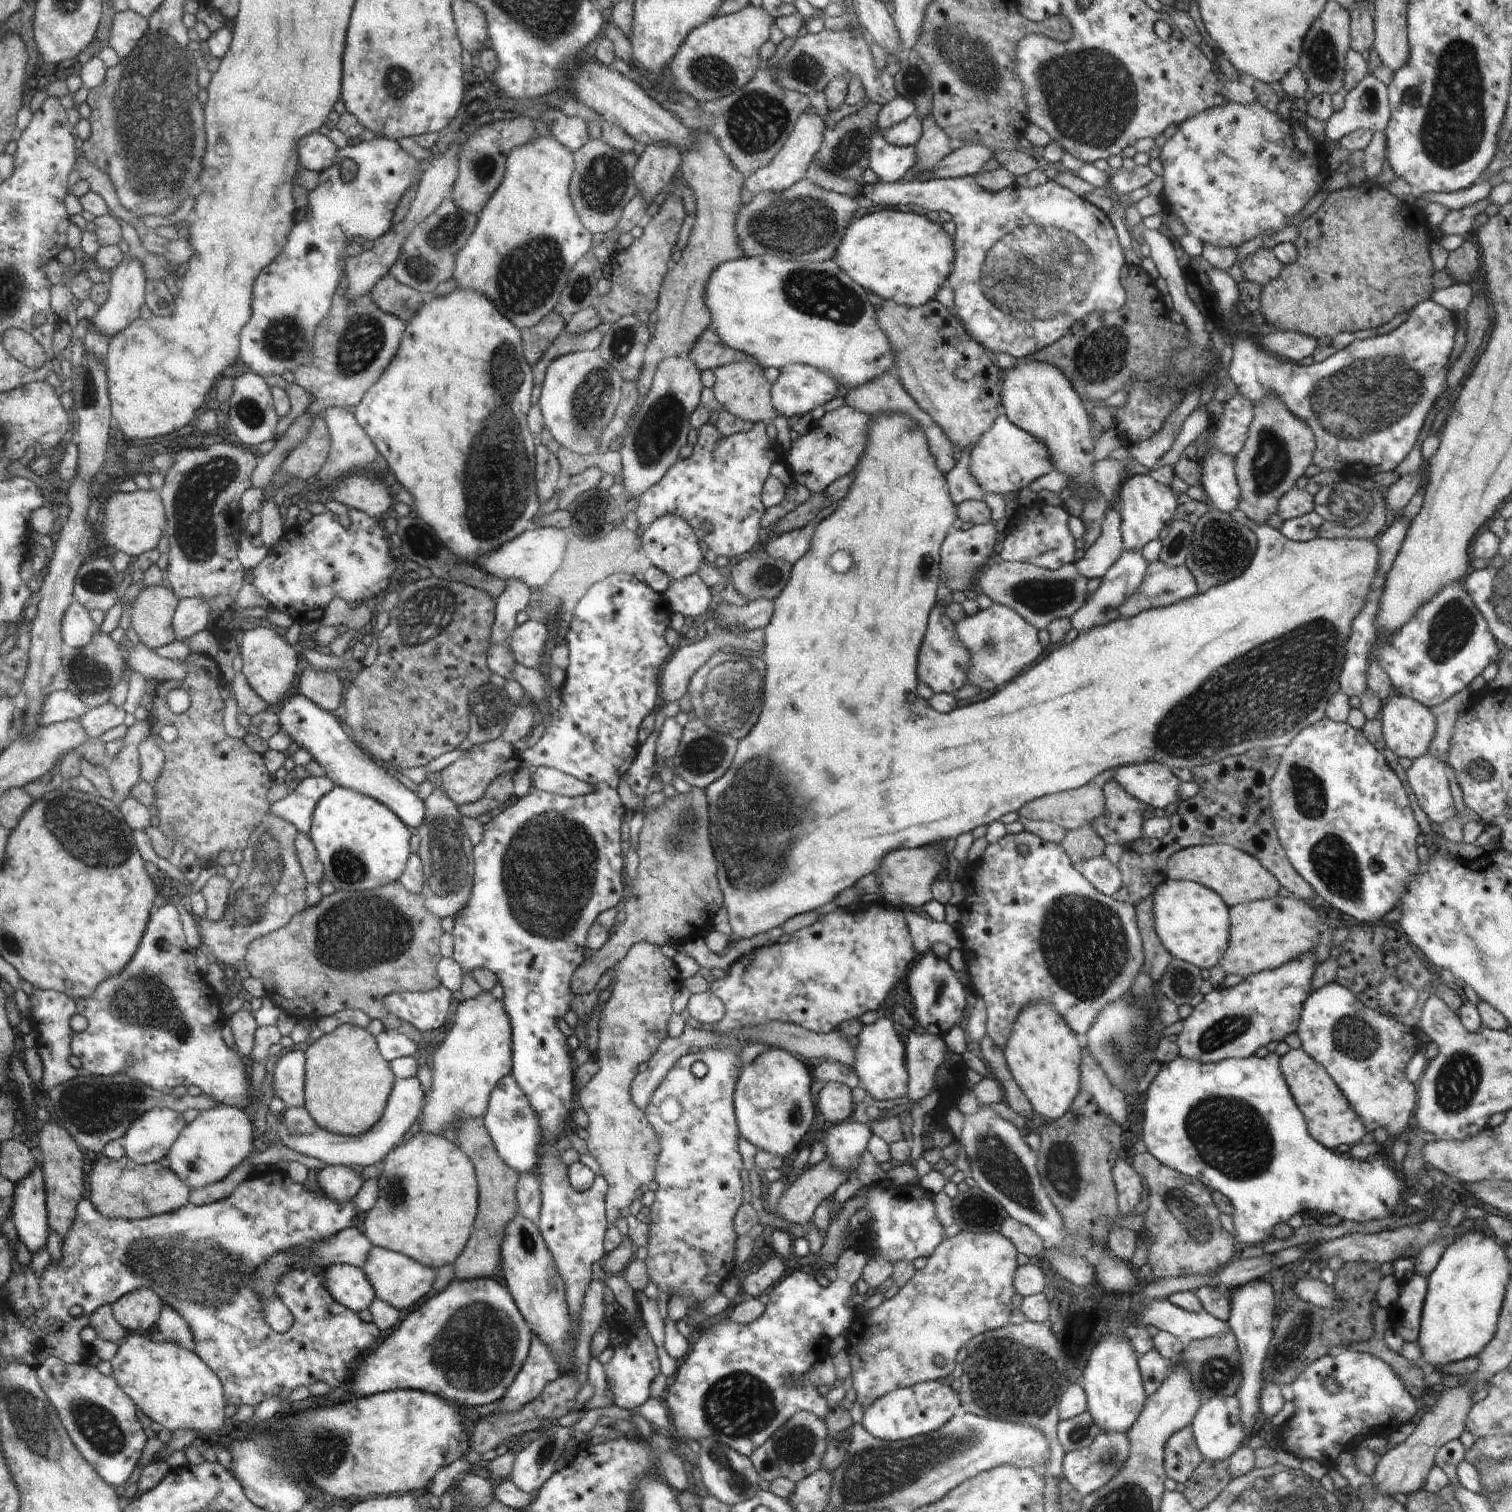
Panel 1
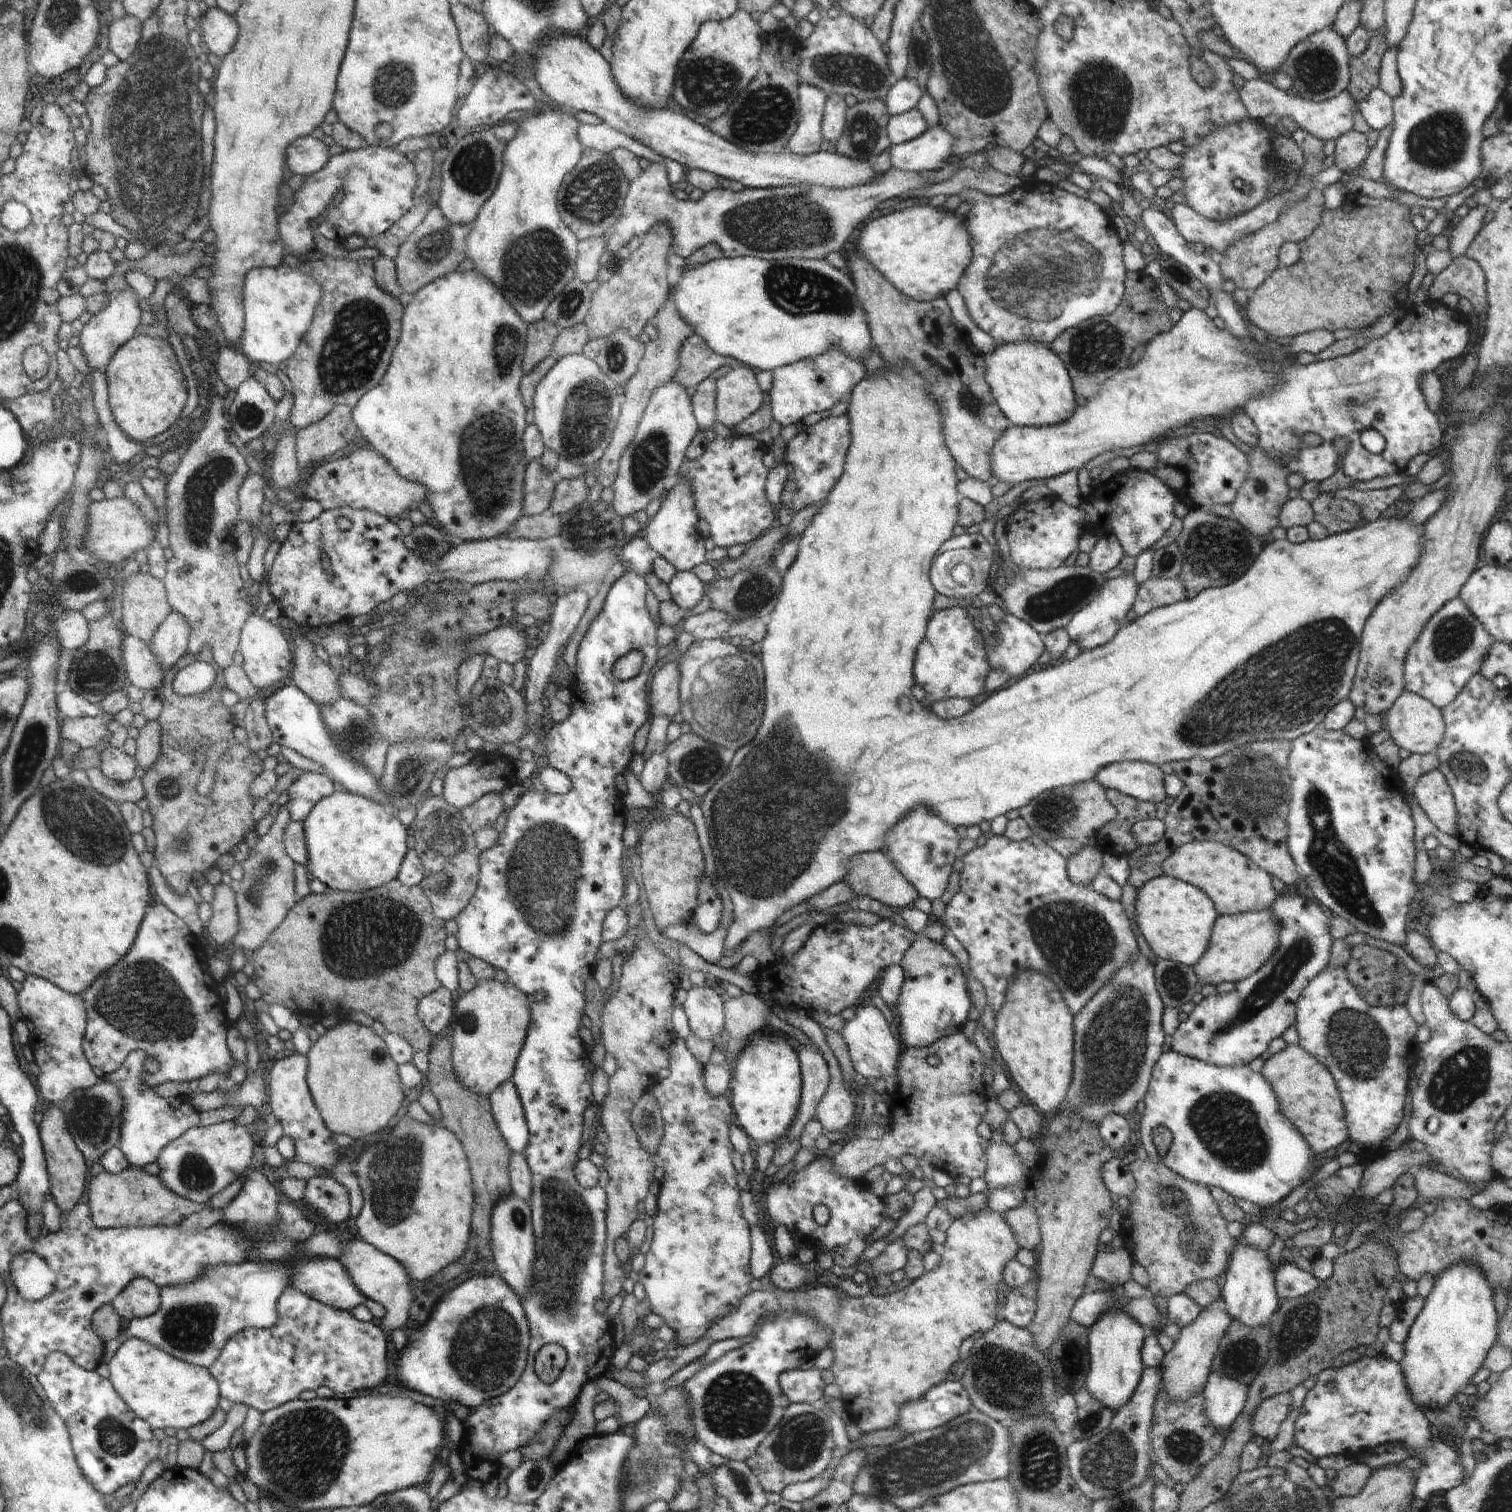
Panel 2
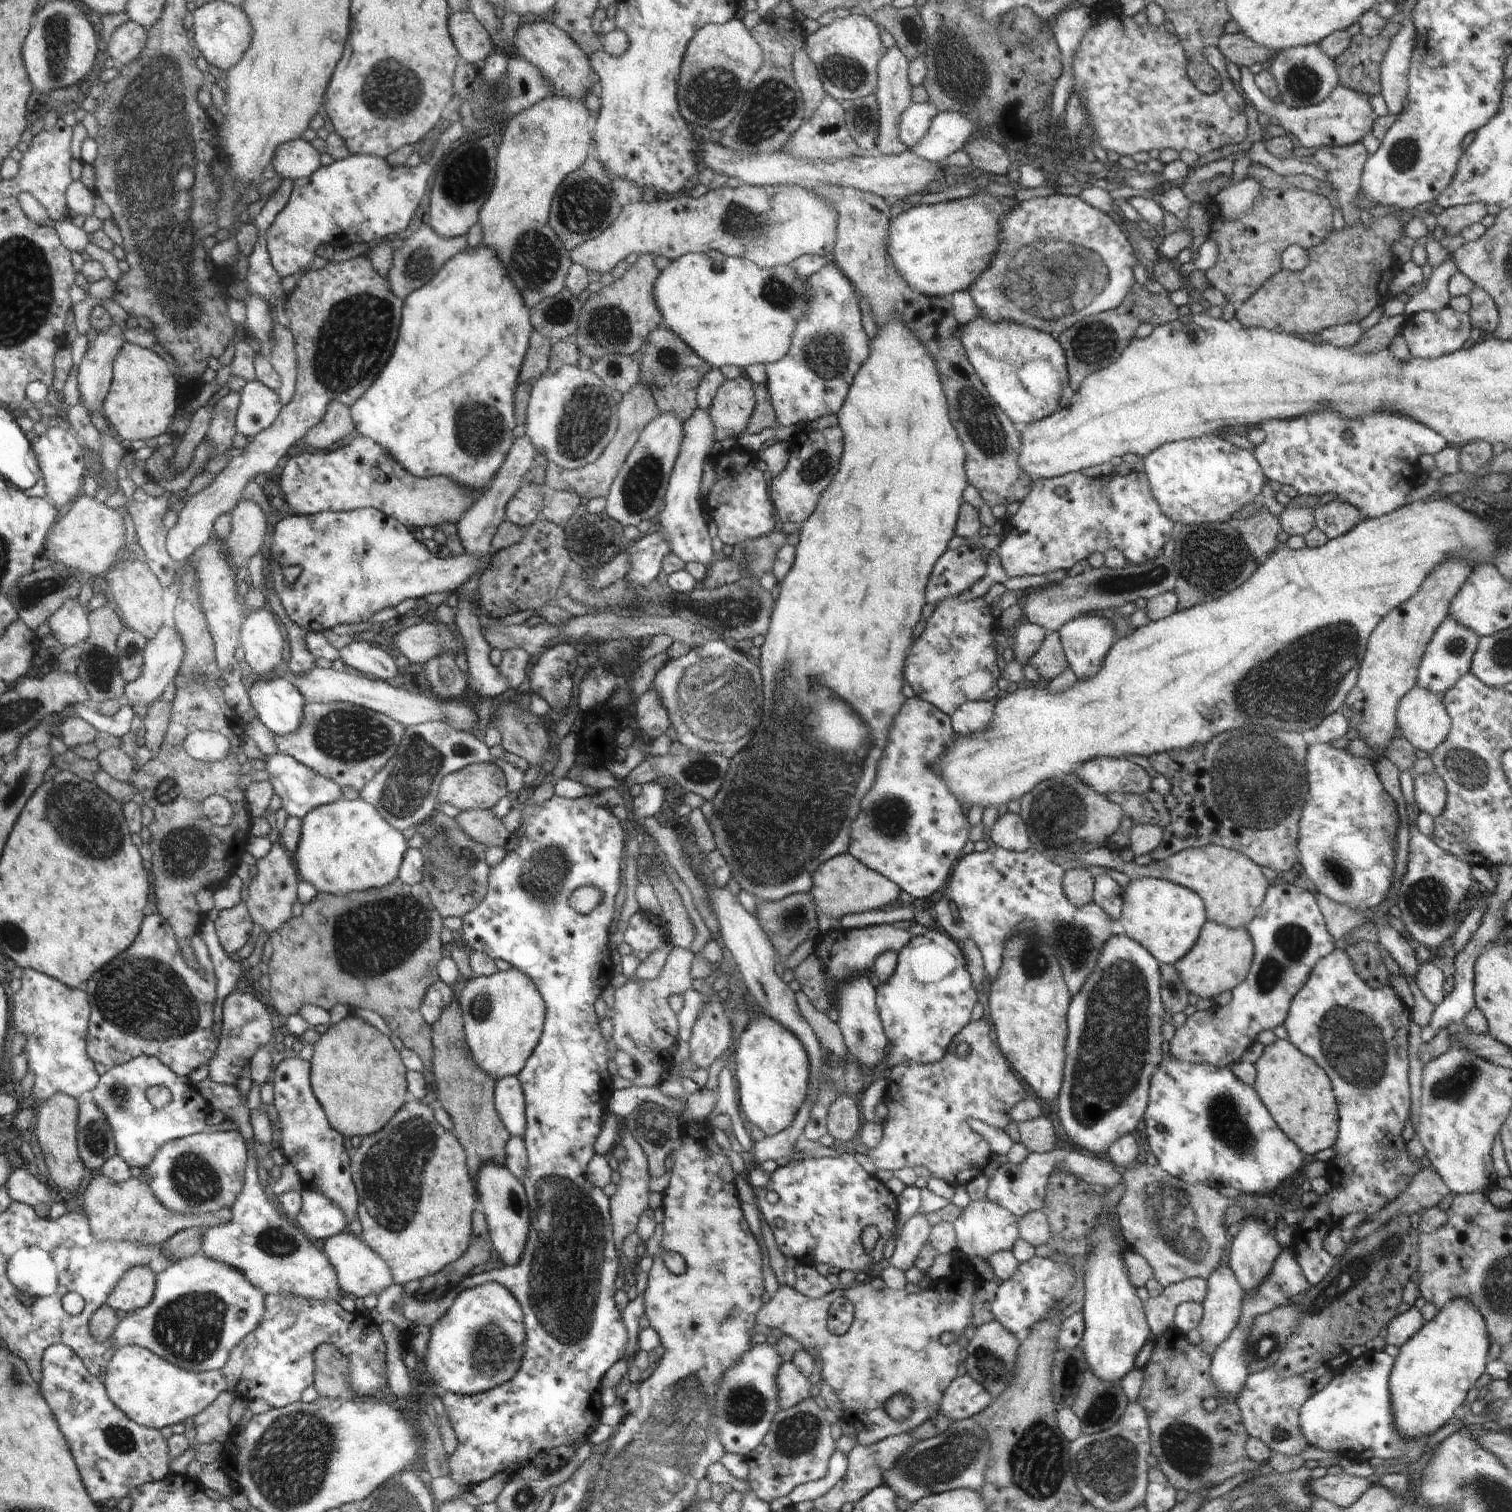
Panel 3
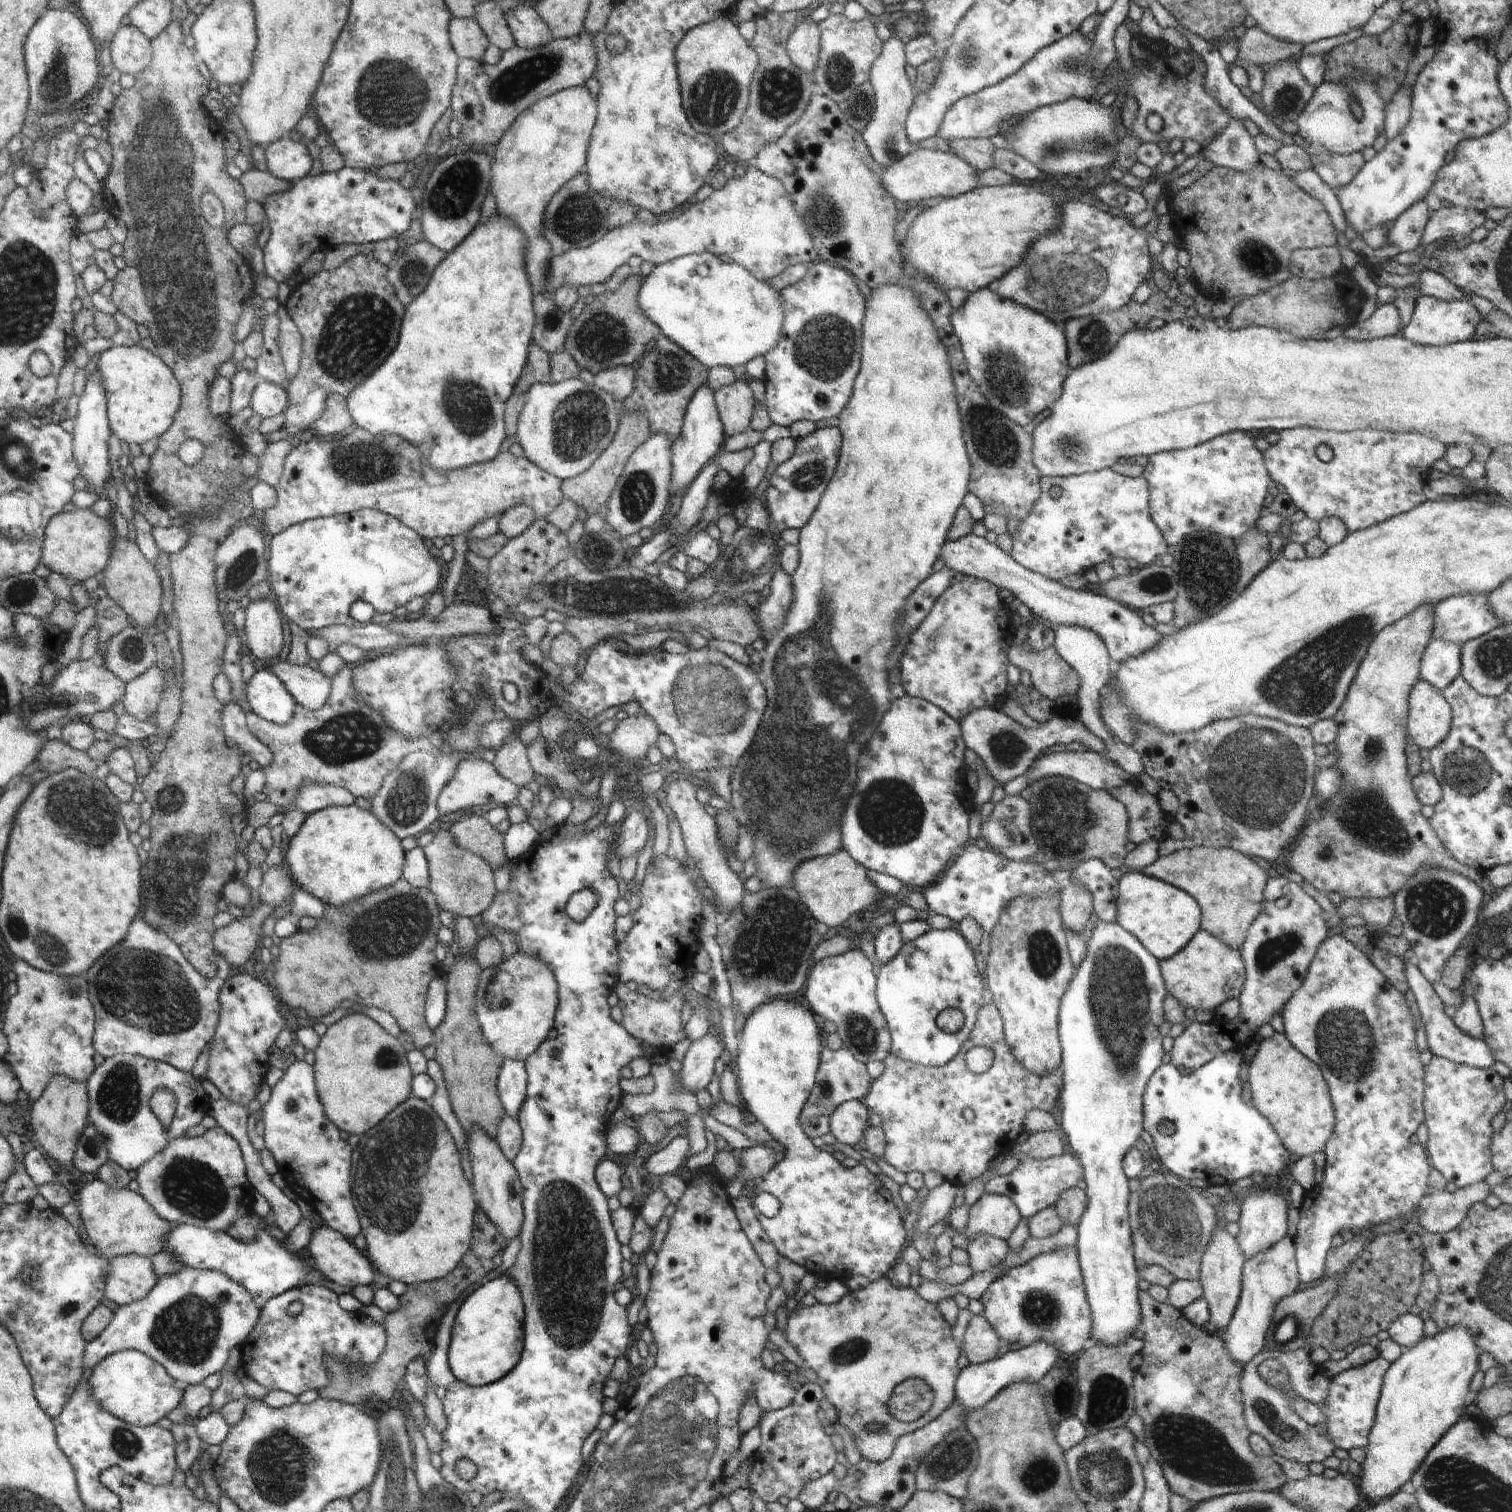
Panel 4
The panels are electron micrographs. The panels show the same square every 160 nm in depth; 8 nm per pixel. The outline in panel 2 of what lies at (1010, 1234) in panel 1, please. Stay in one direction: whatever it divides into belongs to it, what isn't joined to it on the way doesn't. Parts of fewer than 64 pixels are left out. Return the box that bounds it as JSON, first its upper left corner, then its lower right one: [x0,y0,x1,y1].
[1003,1204,1041,1250]

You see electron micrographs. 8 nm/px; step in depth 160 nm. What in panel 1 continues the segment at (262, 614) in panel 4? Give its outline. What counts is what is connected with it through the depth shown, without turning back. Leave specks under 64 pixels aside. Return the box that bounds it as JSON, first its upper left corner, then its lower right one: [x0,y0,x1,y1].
[238,626,296,705]

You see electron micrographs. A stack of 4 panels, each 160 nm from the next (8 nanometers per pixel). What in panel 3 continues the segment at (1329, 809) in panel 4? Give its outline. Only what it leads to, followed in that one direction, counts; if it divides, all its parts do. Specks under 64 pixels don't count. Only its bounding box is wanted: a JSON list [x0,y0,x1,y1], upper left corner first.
[1341,559,1471,749]

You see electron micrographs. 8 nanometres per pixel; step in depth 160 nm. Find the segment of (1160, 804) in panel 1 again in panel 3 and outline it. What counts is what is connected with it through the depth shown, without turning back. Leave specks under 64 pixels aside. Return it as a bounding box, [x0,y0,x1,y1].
[1073,757,1151,796]

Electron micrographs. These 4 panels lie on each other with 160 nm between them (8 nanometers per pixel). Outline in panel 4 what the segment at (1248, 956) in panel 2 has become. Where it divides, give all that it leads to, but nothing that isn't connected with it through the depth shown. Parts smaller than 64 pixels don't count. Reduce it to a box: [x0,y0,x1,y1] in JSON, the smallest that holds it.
[1159,929,1245,1012]

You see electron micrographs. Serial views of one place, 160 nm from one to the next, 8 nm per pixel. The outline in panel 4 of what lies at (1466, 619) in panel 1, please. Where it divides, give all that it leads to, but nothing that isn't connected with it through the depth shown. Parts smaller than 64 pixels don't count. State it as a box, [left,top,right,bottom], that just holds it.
[1419,639,1461,691]

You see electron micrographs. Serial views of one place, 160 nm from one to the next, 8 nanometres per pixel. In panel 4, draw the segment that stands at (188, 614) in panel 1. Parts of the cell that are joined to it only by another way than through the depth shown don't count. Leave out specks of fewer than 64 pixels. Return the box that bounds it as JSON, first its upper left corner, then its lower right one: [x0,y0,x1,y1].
[124,660,164,721]

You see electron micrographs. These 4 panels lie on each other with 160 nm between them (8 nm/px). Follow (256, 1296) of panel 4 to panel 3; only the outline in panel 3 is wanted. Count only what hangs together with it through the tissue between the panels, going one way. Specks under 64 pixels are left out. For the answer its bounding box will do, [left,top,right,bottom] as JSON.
[201,1154,340,1300]

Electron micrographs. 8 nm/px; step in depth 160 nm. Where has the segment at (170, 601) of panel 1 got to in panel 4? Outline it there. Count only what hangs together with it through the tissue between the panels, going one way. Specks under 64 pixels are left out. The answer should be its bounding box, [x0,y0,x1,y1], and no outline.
[101,535,160,628]

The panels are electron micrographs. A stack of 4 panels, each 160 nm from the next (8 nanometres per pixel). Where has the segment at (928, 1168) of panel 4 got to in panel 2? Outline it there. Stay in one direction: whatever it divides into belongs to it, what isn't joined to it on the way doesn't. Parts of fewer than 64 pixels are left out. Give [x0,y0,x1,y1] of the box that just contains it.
[828,1031,988,1180]

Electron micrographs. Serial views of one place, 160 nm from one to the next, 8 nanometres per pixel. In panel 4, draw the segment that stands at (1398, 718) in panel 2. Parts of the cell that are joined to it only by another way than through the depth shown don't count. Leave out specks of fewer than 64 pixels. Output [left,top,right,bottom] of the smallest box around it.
[1408,679,1451,749]

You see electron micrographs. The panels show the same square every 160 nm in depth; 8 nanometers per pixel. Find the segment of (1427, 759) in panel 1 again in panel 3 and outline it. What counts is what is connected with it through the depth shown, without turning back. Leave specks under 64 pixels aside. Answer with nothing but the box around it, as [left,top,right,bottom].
[1414,772,1447,818]

